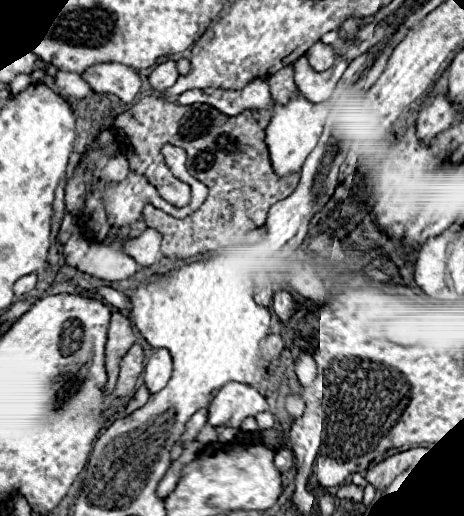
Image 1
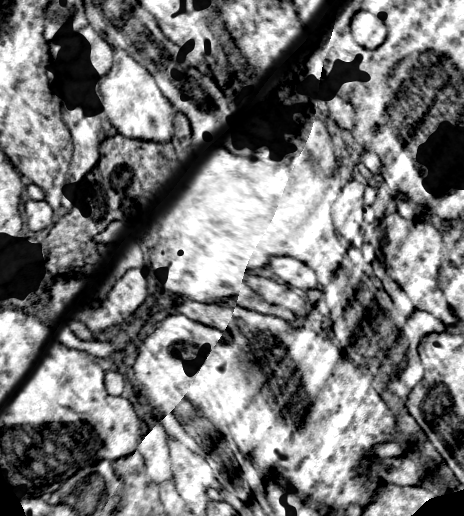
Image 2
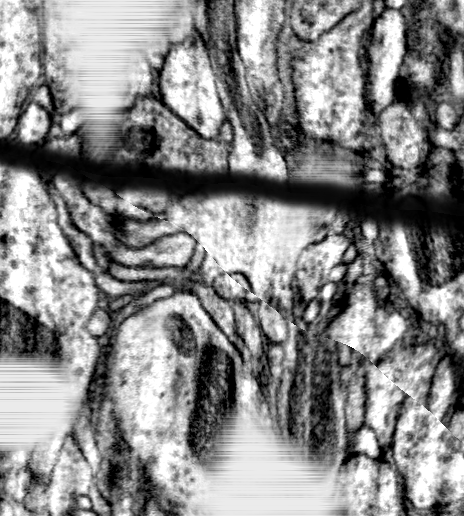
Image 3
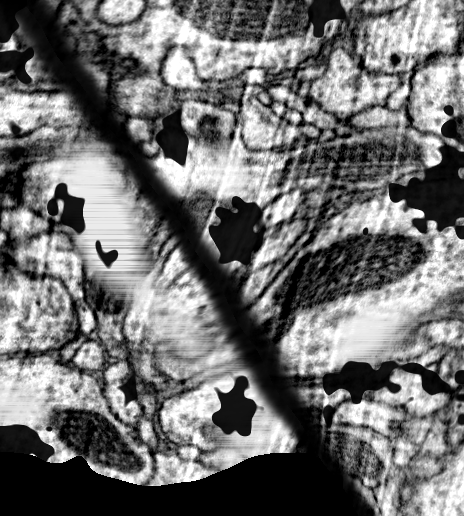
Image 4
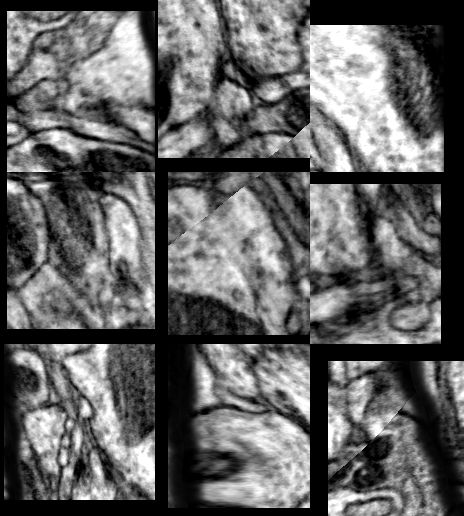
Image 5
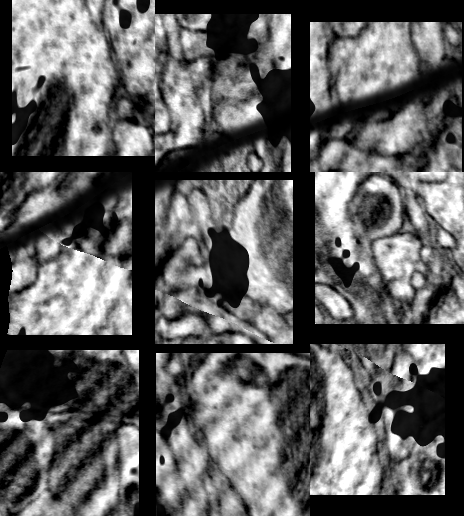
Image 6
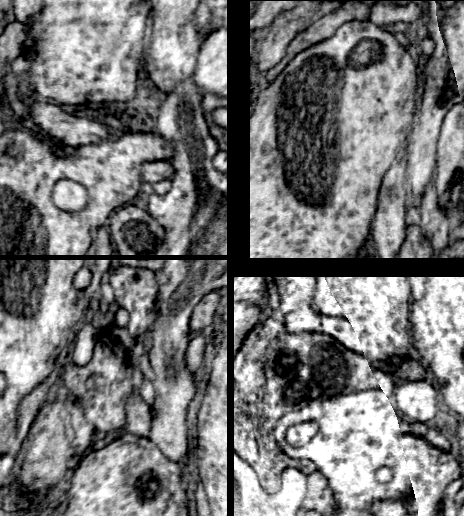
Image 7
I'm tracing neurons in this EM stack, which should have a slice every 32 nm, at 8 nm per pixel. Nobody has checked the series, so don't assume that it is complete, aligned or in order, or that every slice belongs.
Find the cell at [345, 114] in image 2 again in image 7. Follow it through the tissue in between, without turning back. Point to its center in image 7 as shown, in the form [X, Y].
[69, 195]

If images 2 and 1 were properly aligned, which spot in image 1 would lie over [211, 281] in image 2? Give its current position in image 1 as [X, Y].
[152, 323]

